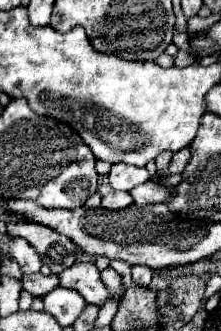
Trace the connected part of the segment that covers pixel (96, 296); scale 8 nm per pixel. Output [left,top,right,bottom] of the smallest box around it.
[58,263,124,307]

